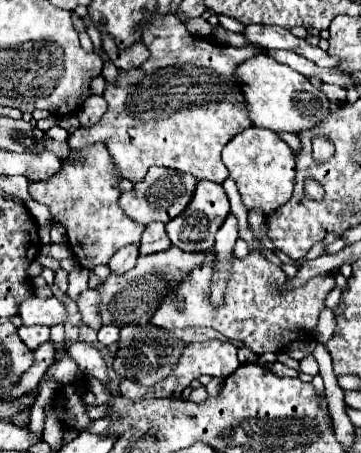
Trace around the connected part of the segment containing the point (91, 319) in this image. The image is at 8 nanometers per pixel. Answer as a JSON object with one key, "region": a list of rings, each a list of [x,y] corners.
{"region":[[[86,289],[84,293],[80,293],[78,297],[78,309],[82,313],[82,321],[94,329],[102,327],[102,317],[98,317],[98,301],[100,301],[100,293]]]}

